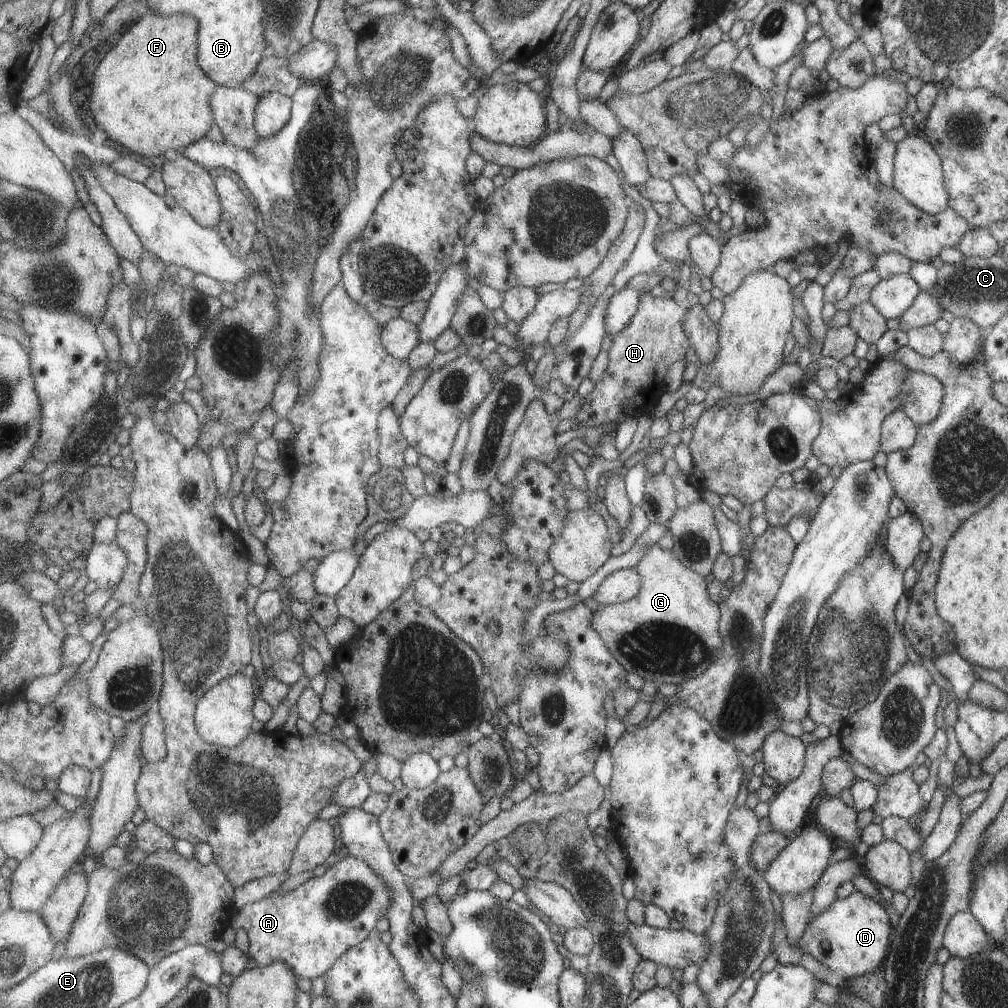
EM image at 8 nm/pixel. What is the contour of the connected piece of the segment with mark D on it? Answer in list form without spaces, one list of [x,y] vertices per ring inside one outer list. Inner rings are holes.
[[[855,890],[842,899],[831,901],[820,913],[808,920],[796,947],[802,954],[813,956],[843,979],[871,972],[886,958],[885,948],[890,944],[889,916],[871,897]]]

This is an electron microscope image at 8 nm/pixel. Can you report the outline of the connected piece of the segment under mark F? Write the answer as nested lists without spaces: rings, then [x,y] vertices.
[[[149,12],[102,56],[91,86],[90,112],[98,128],[106,132],[107,138],[124,146],[127,152],[147,158],[161,154],[177,155],[182,149],[205,138],[211,126],[216,123],[210,98],[219,85],[199,64],[199,27],[199,21],[189,15],[173,14],[163,17],[159,13]]]

